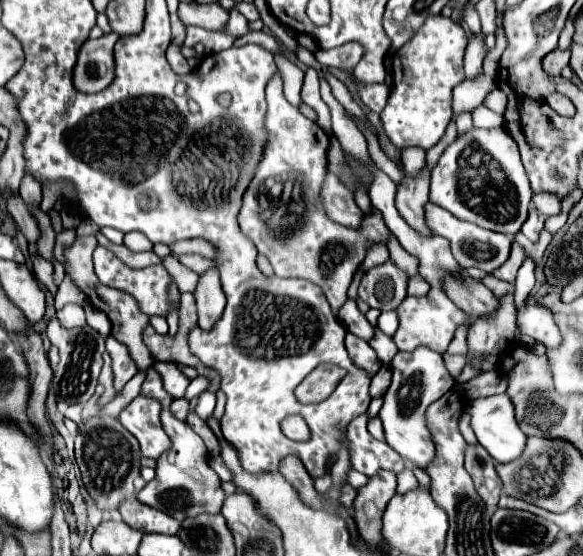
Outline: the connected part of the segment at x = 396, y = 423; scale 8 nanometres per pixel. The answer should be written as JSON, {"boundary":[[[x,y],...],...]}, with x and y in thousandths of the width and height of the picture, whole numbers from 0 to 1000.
{"boundary":[[[715,624],[712,631],[684,631],[671,649],[674,685],[660,707],[660,725],[650,750],[660,768],[660,793],[695,826],[702,840],[732,844],[746,826],[746,797],[732,768],[732,732],[756,718],[770,700],[777,700],[777,678],[767,667],[760,642],[732,624]]]}

